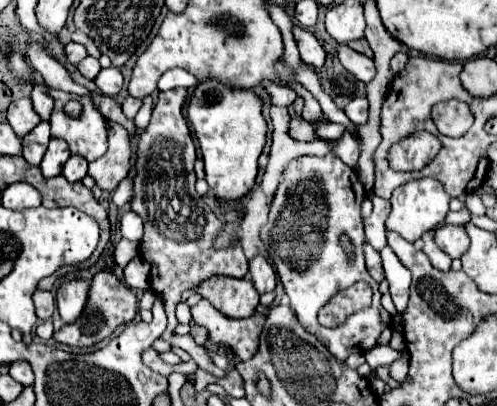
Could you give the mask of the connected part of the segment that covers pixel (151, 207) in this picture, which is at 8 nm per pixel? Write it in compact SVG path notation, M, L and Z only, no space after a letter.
M171 89L165 93L159 93L157 105L153 107L151 121L147 129L139 137L137 147L137 161L135 169L137 175L133 177L133 199L131 199L131 211L135 211L145 225L145 233L139 245L141 257L151 265L151 277L149 285L151 289L163 299L165 311L167 311L167 329L161 335L161 339L169 341L175 347L185 349L197 367L205 369L213 377L223 377L225 371L217 369L217 365L209 359L205 349L189 335L175 337L173 329L177 327L175 317L175 305L181 301L181 293L189 287L199 285L201 281L213 277L213 275L229 275L229 277L245 277L247 275L247 259L243 255L243 249L235 245L233 249L215 253L211 249L213 239L221 231L221 221L207 209L205 201L195 193L195 145L191 139L191 133L187 129L185 117L181 113L181 107L187 99L185 89Z

